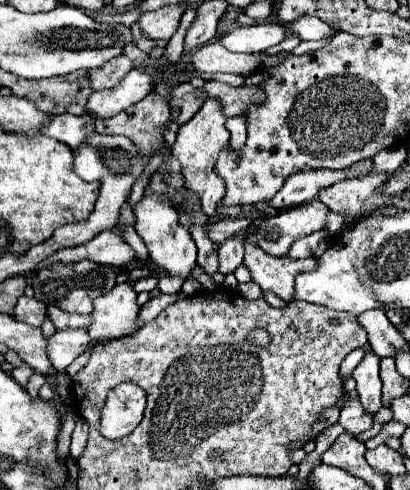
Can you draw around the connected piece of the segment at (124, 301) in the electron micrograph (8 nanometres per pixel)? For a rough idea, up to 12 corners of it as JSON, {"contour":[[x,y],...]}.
{"contour":[[117,284],[93,300],[91,338],[139,330],[137,292]]}

